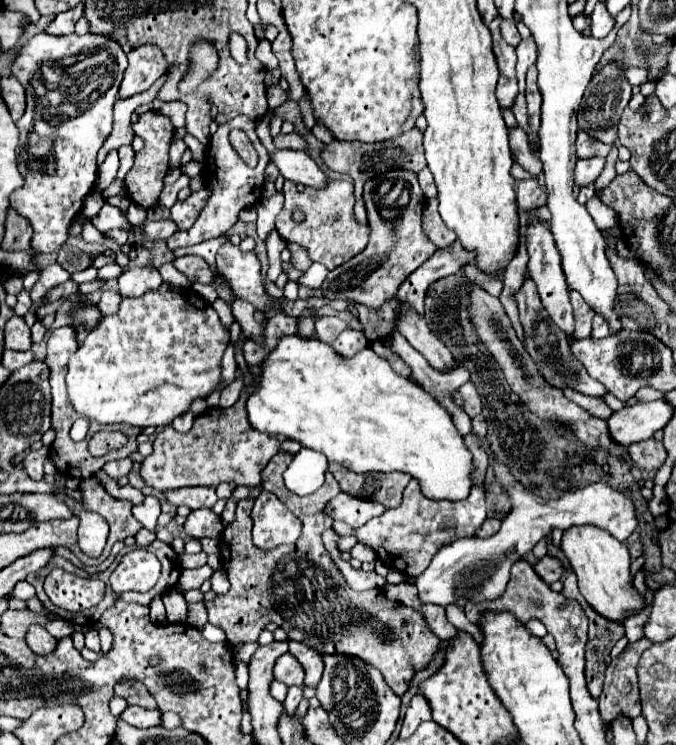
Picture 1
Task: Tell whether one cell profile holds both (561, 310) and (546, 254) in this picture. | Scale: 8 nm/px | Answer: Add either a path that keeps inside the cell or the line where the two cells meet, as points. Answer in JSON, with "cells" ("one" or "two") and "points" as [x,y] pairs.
{"cells":"one","points":[[555,282]]}

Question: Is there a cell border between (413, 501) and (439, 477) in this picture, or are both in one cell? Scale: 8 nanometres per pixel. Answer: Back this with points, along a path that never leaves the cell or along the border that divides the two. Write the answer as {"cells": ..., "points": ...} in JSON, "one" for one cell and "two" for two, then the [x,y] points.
{"cells":"two","points":[[410,478],[418,480],[424,497],[436,501],[458,502],[467,499],[472,490],[473,482]]}

